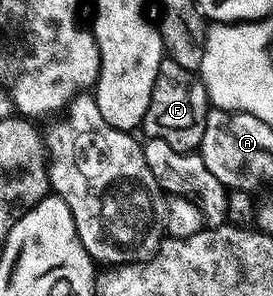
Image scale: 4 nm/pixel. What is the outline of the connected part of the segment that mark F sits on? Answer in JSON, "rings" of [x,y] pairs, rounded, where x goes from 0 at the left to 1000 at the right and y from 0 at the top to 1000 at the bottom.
{"rings":[[[608,193],[582,220],[582,247],[553,301],[553,355],[538,355],[524,405],[527,453],[549,470],[612,476],[612,490],[645,510],[718,514],[744,476],[751,399],[769,372],[766,318],[733,250],[670,233],[670,220]]]}

